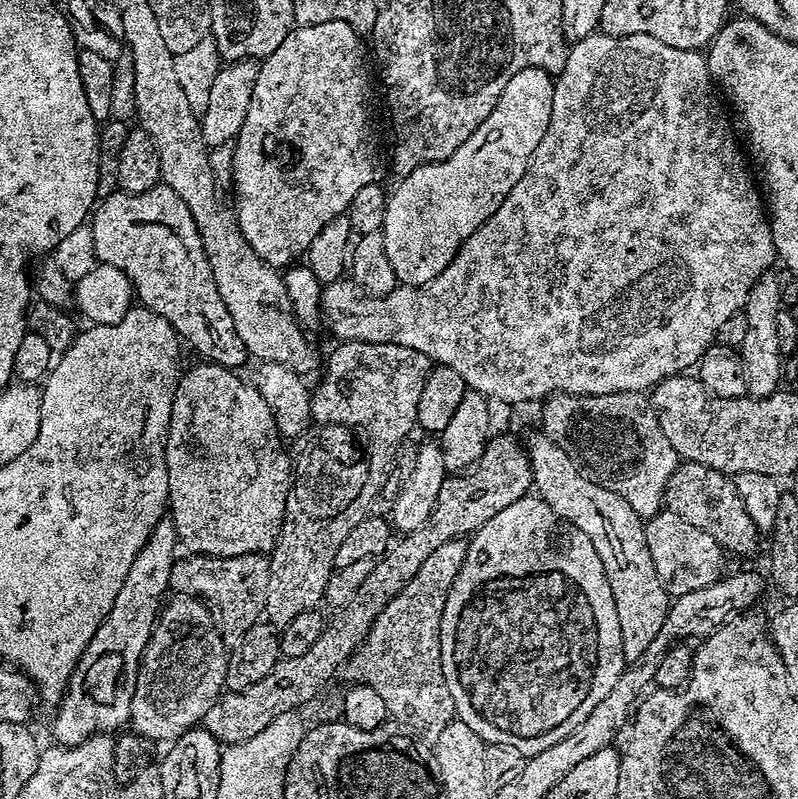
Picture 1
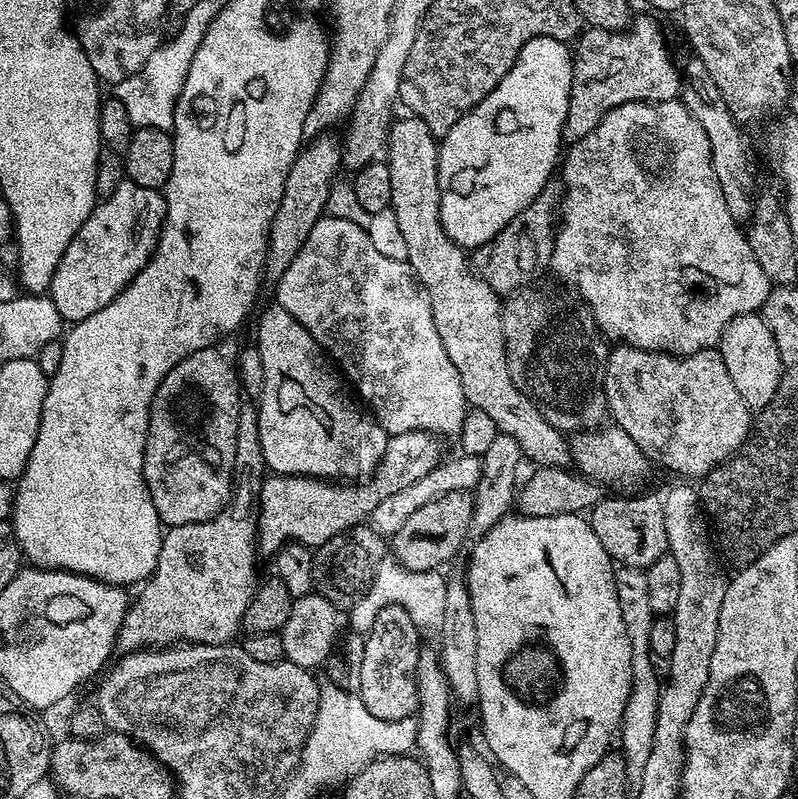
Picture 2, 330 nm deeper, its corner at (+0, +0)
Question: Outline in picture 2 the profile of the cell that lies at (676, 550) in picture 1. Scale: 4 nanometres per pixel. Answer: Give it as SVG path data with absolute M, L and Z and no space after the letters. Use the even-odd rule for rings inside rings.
M659 495L624 496L621 500L611 496L598 501L590 509L590 523L594 534L598 542L602 542L606 554L611 556L617 565L646 570L668 552L663 499Z

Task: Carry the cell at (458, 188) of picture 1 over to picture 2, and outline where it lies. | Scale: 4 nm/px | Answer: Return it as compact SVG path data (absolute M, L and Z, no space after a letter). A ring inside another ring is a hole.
M535 36L530 42L526 42L526 46L522 46L522 50L518 54L514 66L506 74L506 78L502 78L502 82L498 82L498 86L494 90L490 90L490 94L486 94L486 98L482 102L478 102L478 106L474 106L474 110L470 110L462 118L458 118L458 122L450 130L450 134L446 134L439 141L438 190L440 191L440 221L442 222L442 230L446 230L446 234L458 247L471 250L471 248L482 247L481 249L483 249L485 246L491 245L492 239L514 217L522 214L522 210L526 210L526 206L530 206L530 202L534 202L537 194L553 179L552 171L555 168L557 171L558 161L562 156L562 148L560 152L560 140L562 141L564 119L568 113L568 103L570 102L573 59L573 53L565 41L555 40L549 36Z

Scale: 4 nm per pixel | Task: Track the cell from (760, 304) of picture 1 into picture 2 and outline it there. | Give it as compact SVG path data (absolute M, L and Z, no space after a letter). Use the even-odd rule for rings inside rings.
M689 58L682 64L682 102L694 118L706 130L710 138L710 154L714 166L718 186L722 186L722 198L726 198L726 206L730 209L730 218L744 226L752 219L752 209L758 199L756 192L756 176L752 173L752 160L748 157L748 144L744 141L741 125L736 123L732 112L726 106L726 98L722 98L722 90L714 86L714 78L706 71L706 66L695 58Z

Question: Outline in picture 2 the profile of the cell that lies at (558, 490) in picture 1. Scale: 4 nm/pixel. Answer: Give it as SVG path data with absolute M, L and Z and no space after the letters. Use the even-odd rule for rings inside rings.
M411 114L393 119L388 129L386 143L386 163L390 170L390 194L392 195L392 209L394 218L398 218L398 227L406 238L407 261L416 279L424 285L424 292L430 298L430 310L434 318L434 326L442 338L442 346L446 346L446 354L450 354L450 362L460 375L464 397L473 408L481 408L490 418L494 418L497 433L513 436L518 442L521 453L532 460L537 466L545 468L562 468L569 463L569 441L565 433L559 432L514 386L514 378L510 378L510 370L506 366L506 350L504 349L504 331L502 330L502 300L494 290L484 281L483 275L468 269L468 260L465 249L460 248L442 230L440 221L440 191L438 190L438 154L440 145L438 137L430 134L426 122L422 122Z

